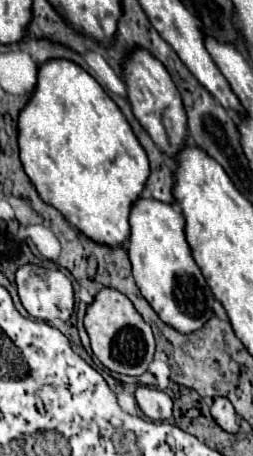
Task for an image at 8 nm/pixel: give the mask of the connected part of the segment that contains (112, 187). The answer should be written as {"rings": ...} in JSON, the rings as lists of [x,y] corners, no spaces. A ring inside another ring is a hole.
{"rings":[[[49,58],[37,70],[37,84],[19,112],[19,156],[21,164],[35,184],[45,204],[57,208],[65,220],[87,238],[101,244],[123,244],[129,238],[131,202],[139,198],[147,182],[147,154],[131,132],[119,106],[109,98],[101,84],[79,64],[65,58]]]}

